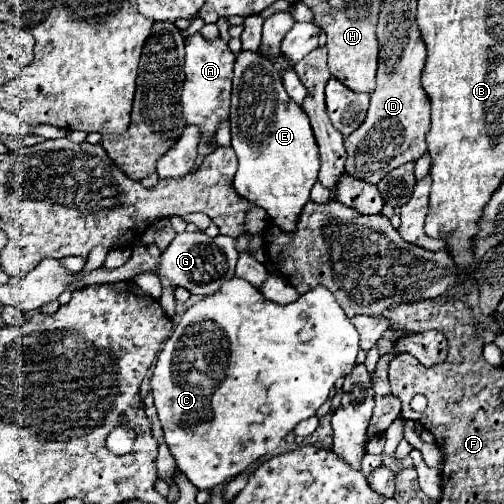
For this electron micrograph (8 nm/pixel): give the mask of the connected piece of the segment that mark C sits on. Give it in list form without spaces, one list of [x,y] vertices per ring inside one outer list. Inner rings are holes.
[[[228,280],[216,294],[186,310],[150,378],[164,440],[178,468],[198,490],[210,490],[242,474],[260,456],[272,452],[298,422],[316,414],[334,382],[354,368],[358,350],[358,332],[330,290],[318,286],[310,294],[302,294],[298,302],[278,306],[270,304],[250,282]]]

